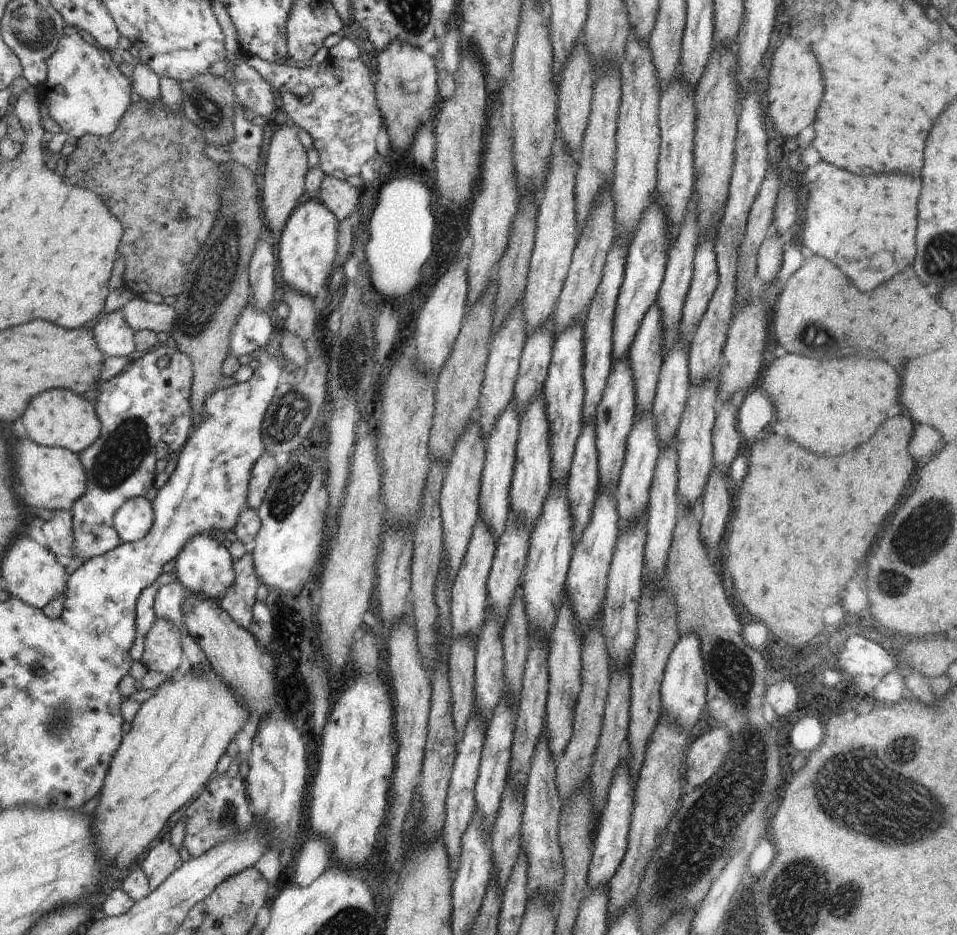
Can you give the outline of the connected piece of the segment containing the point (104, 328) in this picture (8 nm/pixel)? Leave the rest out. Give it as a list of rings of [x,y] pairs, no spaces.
[[[121,310],[103,314],[90,326],[94,342],[105,357],[130,357],[136,351],[134,334]]]

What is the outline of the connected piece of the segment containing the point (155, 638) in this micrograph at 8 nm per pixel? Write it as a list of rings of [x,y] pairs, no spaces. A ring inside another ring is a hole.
[[[157,618],[145,637],[144,667],[170,676],[182,664],[182,654],[181,633],[169,621]]]

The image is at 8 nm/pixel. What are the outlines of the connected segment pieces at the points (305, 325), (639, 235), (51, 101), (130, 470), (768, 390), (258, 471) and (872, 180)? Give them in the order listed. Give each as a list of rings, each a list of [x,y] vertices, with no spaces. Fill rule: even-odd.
[[[286,285],[284,295],[285,302],[290,307],[290,313],[285,319],[283,330],[296,334],[304,344],[312,336],[318,320],[314,302],[312,298],[298,294],[294,288],[288,288]]]
[[[655,196],[650,207],[643,211],[642,221],[639,223],[633,240],[628,244],[625,263],[625,276],[618,296],[616,316],[614,318],[613,362],[622,361],[630,356],[632,340],[638,334],[638,326],[646,310],[657,302],[662,280],[665,274],[669,240],[669,227],[665,220],[665,211],[657,206]]]
[[[65,28],[56,51],[47,62],[47,78],[38,88],[38,97],[41,102],[46,104],[48,114],[52,120],[56,121],[67,137],[80,139],[86,134],[110,136],[118,128],[118,122],[122,121],[122,116],[126,110],[129,110],[132,104],[132,84],[130,79],[122,74],[111,56],[112,53],[95,48],[92,44],[85,42],[74,28]]]
[[[165,346],[154,348],[130,362],[122,374],[97,386],[91,396],[94,412],[100,422],[98,438],[78,454],[78,460],[86,472],[86,492],[72,504],[69,513],[72,520],[72,558],[98,557],[121,546],[120,538],[113,528],[113,517],[118,508],[127,499],[146,497],[148,491],[154,487],[156,474],[156,450],[160,443],[168,445],[170,455],[177,454],[187,444],[193,424],[191,397],[193,392],[193,365],[186,354]],[[161,355],[170,358],[166,368],[158,368],[157,361]]]
[[[786,354],[776,358],[766,374],[760,378],[760,386],[775,407],[777,421],[788,430],[788,436],[800,446],[828,456],[840,456],[872,438],[878,426],[886,420],[892,406],[899,401],[901,379],[896,370],[884,360],[866,360],[866,358],[830,358],[814,360],[800,354]]]
[[[265,453],[258,458],[251,471],[247,507],[253,510],[260,508],[277,471],[278,466],[273,455]]]
[[[828,162],[808,167],[800,182],[808,188],[800,243],[838,266],[862,292],[874,290],[912,266],[920,180],[906,174],[856,176]],[[868,248],[868,262],[866,262]]]

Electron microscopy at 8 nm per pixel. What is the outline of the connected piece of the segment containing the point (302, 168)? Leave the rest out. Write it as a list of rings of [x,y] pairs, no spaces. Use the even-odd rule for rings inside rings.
[[[283,127],[270,140],[264,164],[264,188],[262,188],[261,209],[266,227],[280,234],[290,214],[299,206],[298,200],[304,194],[304,182],[308,171],[307,150],[297,136],[297,130]]]

